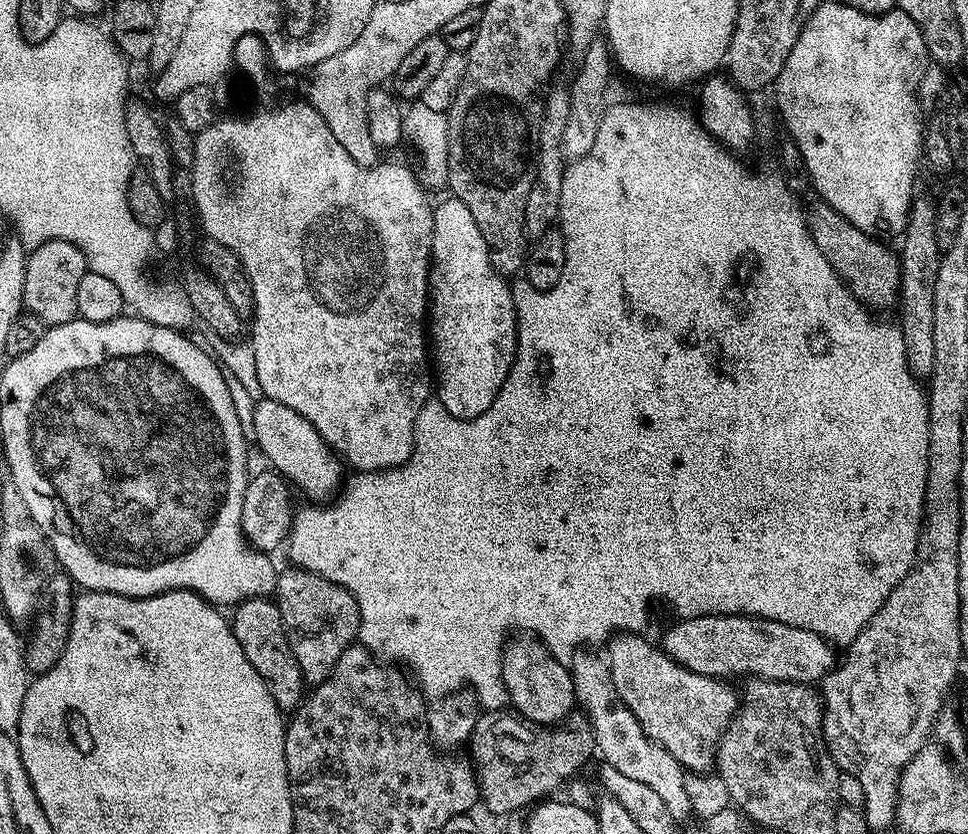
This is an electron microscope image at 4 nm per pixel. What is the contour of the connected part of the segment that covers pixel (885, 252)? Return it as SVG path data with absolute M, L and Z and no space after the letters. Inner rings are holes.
M813 199L812 205L807 205L806 215L810 238L822 250L826 262L840 275L852 293L859 298L860 303L869 309L888 308L897 303L900 294L900 261L897 253L887 248L887 243L877 237L867 236L858 226L854 226L842 214L838 214L825 200Z

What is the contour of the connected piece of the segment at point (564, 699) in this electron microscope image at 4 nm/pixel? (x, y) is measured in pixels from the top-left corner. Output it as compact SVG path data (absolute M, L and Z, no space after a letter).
M535 638L520 639L524 640L514 641L515 639L513 639L502 652L504 689L508 691L511 707L525 720L549 726L559 725L567 720L577 707L569 665L551 656L548 647L539 640Z

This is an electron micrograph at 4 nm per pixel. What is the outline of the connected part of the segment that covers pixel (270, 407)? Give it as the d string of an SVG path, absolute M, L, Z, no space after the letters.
M267 398L256 401L254 438L255 447L260 448L261 454L272 463L269 465L295 487L297 484L306 495L313 496L316 499L313 501L331 501L341 491L345 465L298 410L290 410L290 406L282 406L282 402Z

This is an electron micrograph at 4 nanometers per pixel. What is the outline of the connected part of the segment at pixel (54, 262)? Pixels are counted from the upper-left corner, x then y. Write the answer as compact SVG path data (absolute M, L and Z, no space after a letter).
M46 240L42 246L27 253L24 269L24 307L31 315L37 316L45 326L77 319L78 282L82 282L84 273L88 271L88 263L78 246L61 240Z

